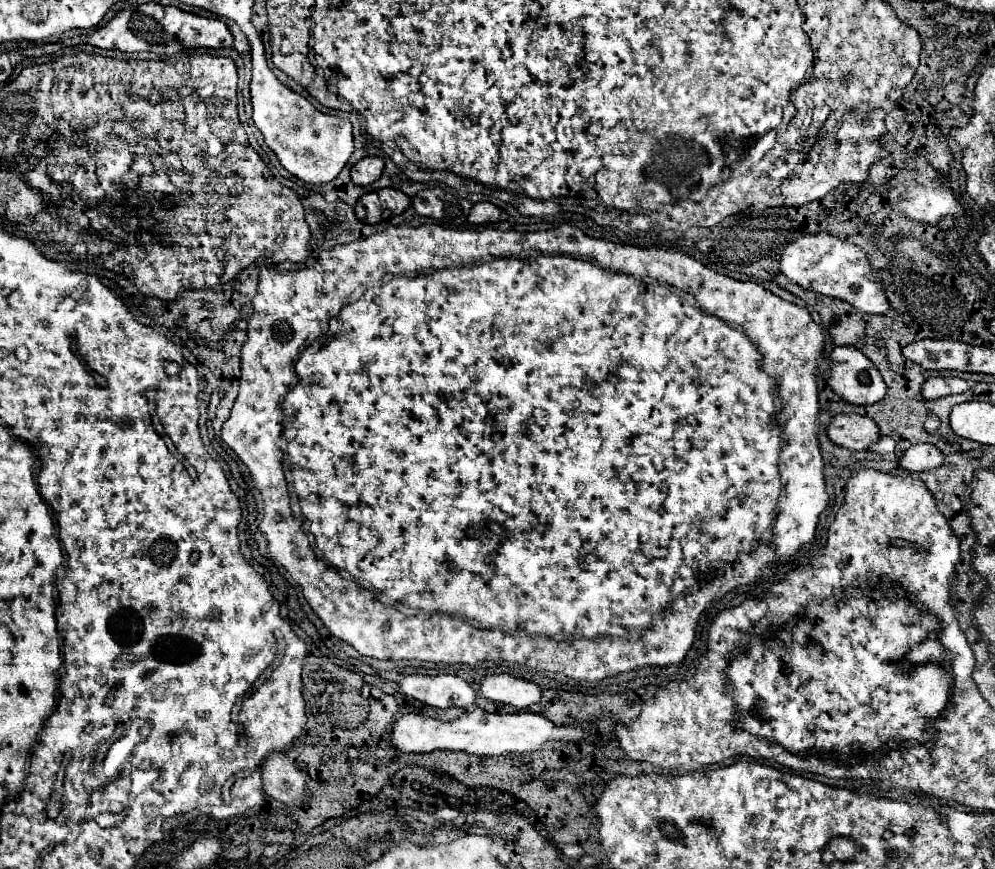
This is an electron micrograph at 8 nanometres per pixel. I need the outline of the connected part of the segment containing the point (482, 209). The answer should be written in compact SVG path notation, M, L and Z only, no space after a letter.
M482 201L482 203L476 203L468 215L468 223L470 225L488 225L488 223L498 223L498 221L504 221L508 219L508 215L498 209L496 205L488 203L488 201Z

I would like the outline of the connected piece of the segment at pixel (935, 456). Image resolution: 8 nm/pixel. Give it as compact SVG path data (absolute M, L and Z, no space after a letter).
M918 443L904 451L900 459L900 467L906 471L928 471L936 469L944 463L944 455L930 443Z

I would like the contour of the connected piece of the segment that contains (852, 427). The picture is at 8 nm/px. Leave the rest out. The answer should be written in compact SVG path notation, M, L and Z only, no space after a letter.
M856 413L832 417L826 433L834 445L856 449L856 451L868 449L868 445L880 437L876 423Z

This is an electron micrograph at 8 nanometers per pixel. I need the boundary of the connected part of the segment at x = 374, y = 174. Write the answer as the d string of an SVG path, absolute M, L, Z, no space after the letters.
M364 157L356 165L352 165L352 181L356 185L372 185L382 177L384 159L382 157Z

